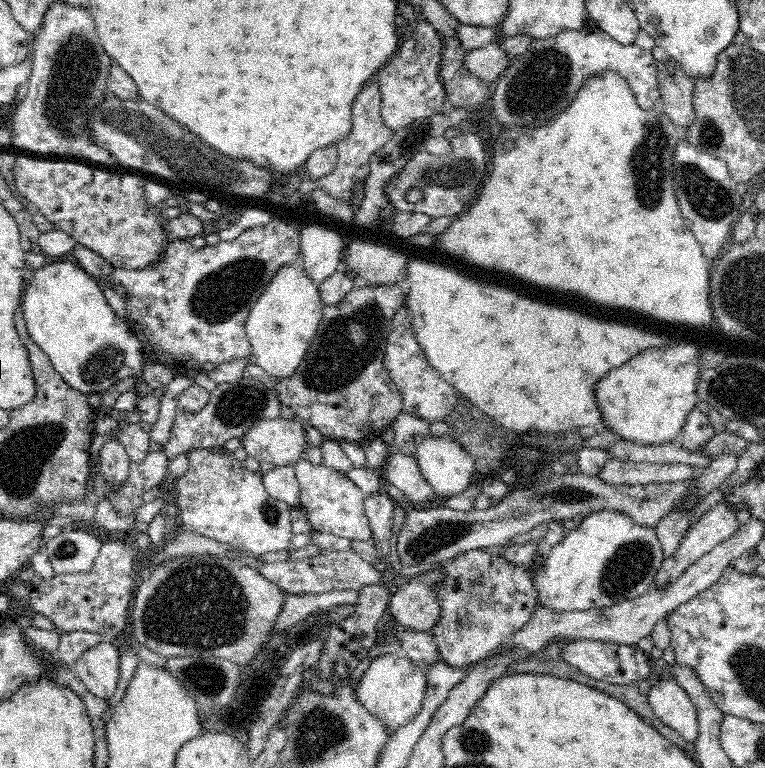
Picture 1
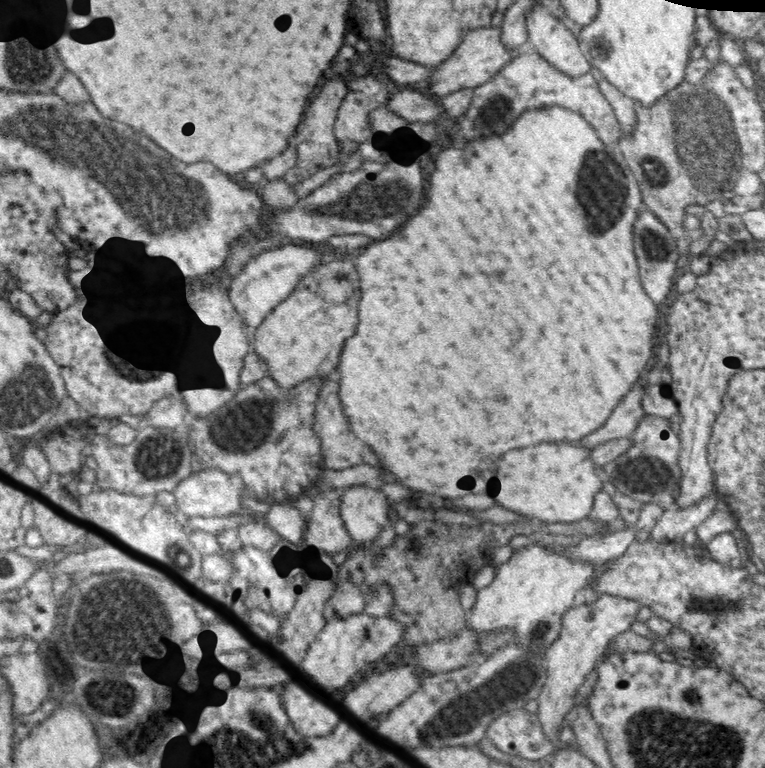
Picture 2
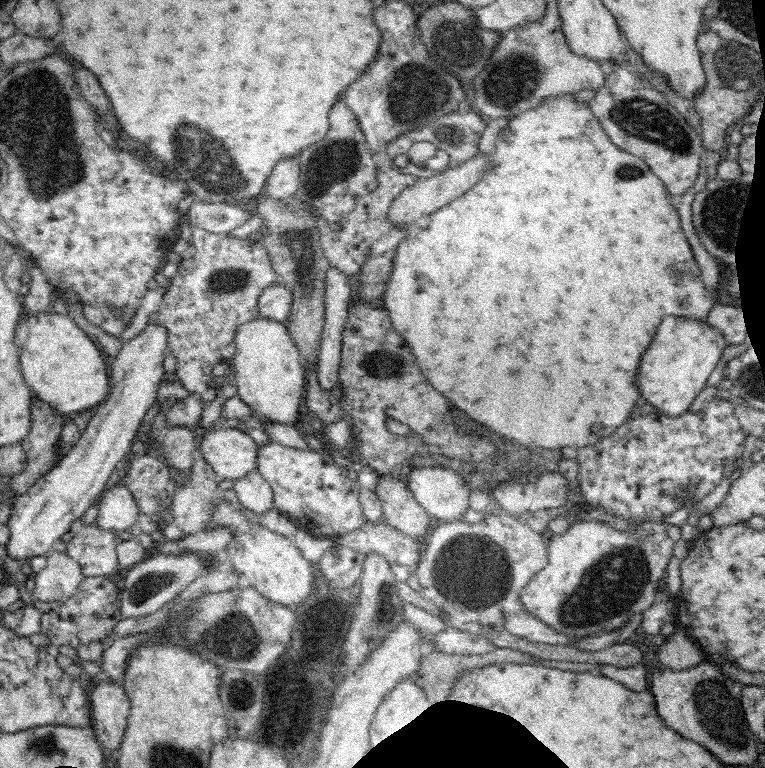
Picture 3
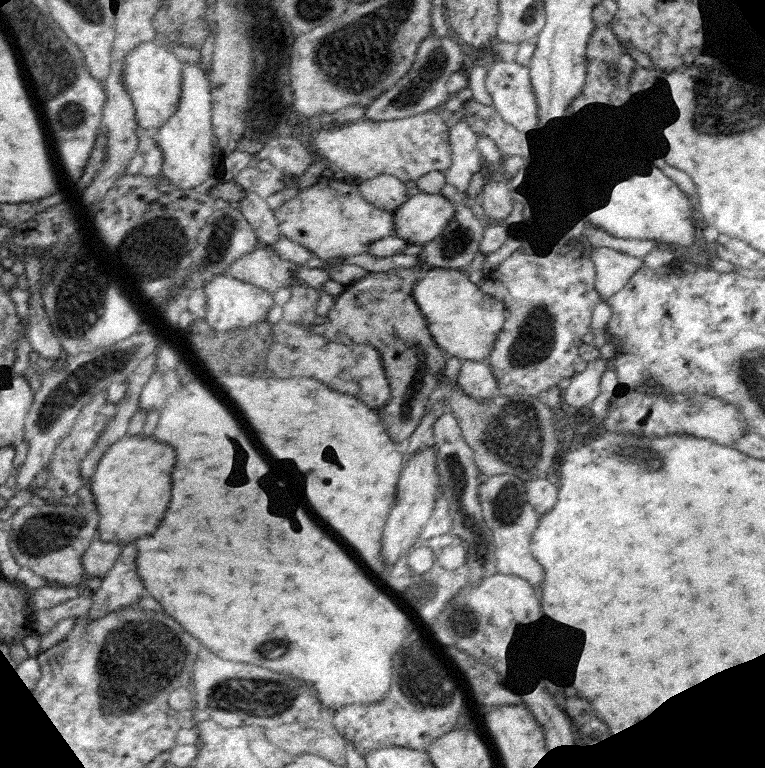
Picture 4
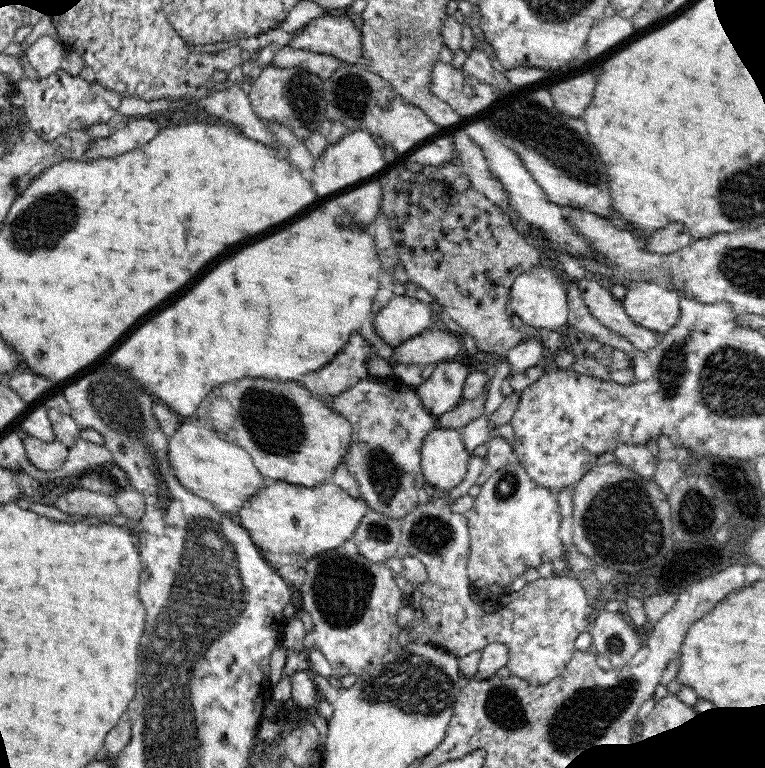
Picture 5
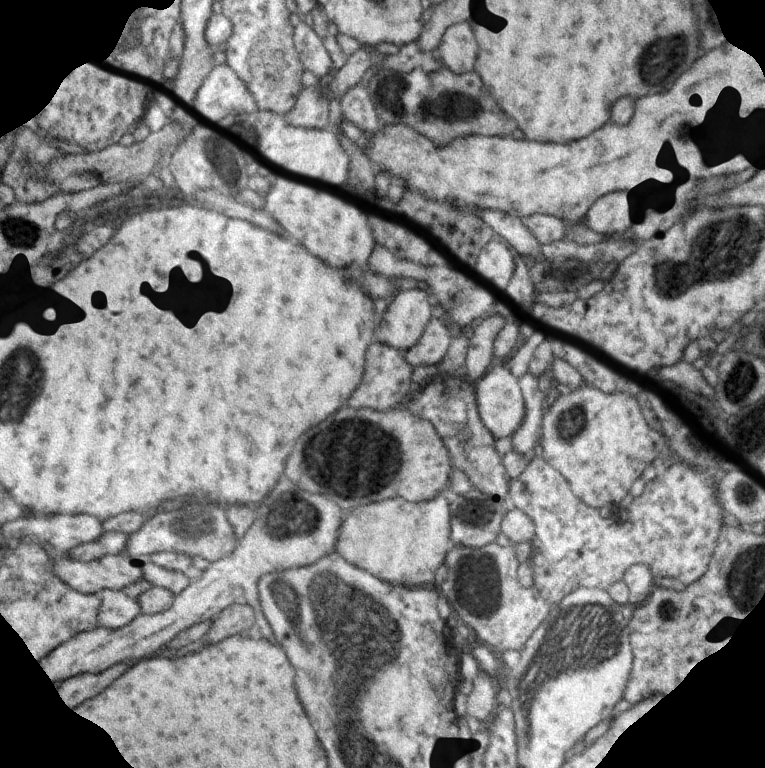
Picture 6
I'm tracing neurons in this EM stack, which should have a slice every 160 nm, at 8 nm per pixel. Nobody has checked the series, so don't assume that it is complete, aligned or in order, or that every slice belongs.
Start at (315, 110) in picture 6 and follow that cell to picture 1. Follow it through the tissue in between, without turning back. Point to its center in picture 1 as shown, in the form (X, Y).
(718, 525)

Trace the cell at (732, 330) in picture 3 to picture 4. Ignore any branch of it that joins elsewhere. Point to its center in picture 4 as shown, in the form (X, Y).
(98, 558)

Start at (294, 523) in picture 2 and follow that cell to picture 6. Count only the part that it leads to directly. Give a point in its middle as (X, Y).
(479, 357)

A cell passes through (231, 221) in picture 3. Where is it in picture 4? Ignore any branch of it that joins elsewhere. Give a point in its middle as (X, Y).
(583, 388)

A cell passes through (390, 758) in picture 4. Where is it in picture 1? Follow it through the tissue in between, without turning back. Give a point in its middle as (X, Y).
(607, 8)

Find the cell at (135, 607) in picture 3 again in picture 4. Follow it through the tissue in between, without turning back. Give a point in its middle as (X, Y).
(422, 88)

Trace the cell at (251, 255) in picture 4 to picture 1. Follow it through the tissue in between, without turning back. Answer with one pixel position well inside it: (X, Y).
(404, 473)

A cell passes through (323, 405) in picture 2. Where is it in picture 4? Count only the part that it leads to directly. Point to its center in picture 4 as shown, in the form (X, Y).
(297, 352)

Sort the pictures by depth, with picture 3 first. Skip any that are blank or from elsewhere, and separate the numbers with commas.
3, 4, 1, 2, 5, 6

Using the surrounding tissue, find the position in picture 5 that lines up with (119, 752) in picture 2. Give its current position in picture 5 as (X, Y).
(756, 467)

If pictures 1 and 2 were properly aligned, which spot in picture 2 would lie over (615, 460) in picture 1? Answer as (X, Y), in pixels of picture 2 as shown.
(544, 544)

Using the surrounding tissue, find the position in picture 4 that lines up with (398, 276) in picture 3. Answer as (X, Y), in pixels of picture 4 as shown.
(367, 450)

